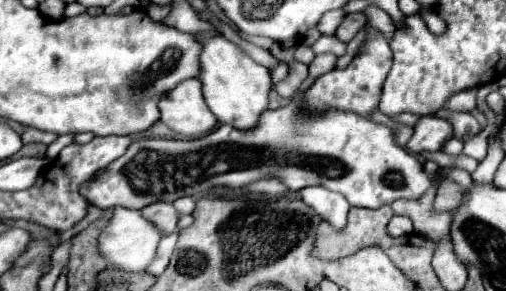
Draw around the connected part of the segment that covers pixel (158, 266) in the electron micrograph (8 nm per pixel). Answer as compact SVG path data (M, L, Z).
M165 239L165 241L161 243L159 251L157 251L155 261L151 263L151 267L149 267L147 271L151 271L153 275L161 275L161 273L167 269L167 265L169 265L169 257L171 257L171 243Z

